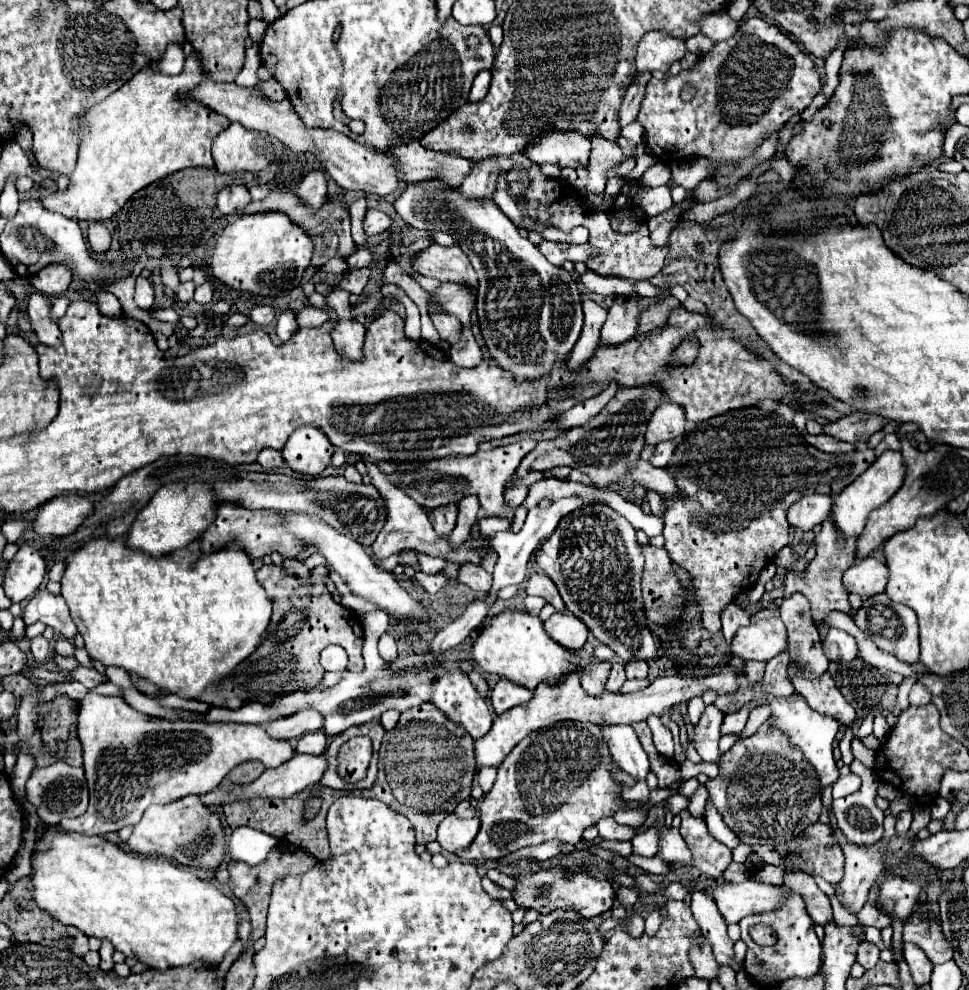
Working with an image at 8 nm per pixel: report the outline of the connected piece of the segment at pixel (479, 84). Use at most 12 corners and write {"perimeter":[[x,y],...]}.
{"perimeter":[[479,71],[469,101],[479,101],[491,83],[491,71]]}

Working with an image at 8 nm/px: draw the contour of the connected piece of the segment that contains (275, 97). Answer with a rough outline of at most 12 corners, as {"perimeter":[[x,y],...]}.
{"perimeter":[[275,79],[259,81],[257,89],[271,101],[281,101],[285,91]]}

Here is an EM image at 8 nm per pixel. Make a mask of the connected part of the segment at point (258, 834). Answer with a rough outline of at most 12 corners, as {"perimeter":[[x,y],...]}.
{"perimeter":[[237,827],[227,857],[249,867],[263,863],[277,839]]}

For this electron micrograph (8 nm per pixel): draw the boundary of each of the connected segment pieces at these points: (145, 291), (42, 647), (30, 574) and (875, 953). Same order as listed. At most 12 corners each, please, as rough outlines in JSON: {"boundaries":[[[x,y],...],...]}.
{"boundaries":[[[139,277],[135,287],[135,303],[139,309],[151,309],[153,287]],[[41,635],[31,639],[31,653],[37,663],[53,657],[49,641]],[[23,543],[7,565],[3,589],[15,603],[31,597],[47,565],[41,551]],[[863,941],[857,951],[857,963],[871,969],[879,961],[879,947]]]}

